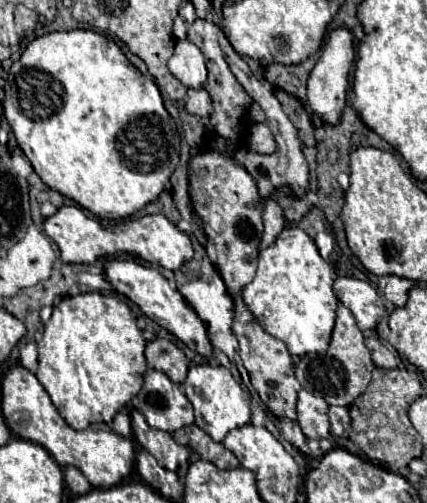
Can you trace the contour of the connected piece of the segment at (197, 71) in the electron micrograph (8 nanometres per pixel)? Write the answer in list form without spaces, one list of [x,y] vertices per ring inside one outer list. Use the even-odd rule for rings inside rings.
[[[190,40],[176,44],[174,56],[168,60],[168,68],[186,88],[198,90],[206,84],[206,58]]]

